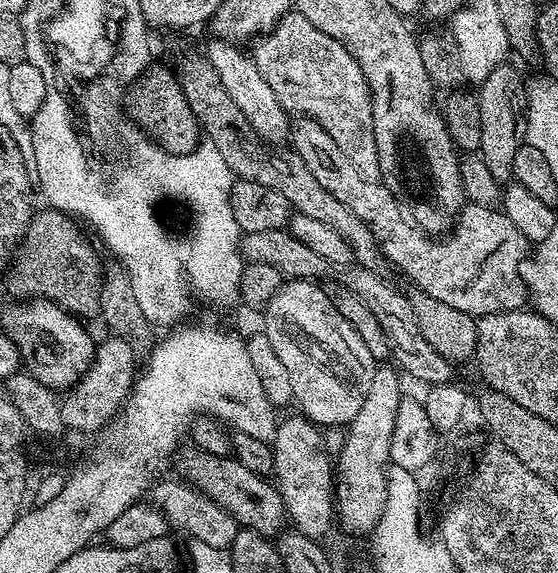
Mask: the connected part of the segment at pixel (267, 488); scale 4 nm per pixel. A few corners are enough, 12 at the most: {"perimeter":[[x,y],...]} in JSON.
{"perimeter":[[197,449],[181,478],[232,513],[239,528],[287,530],[282,494],[233,457]]}

